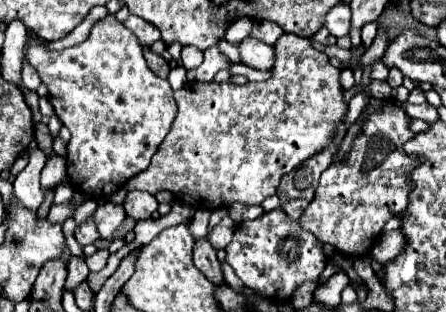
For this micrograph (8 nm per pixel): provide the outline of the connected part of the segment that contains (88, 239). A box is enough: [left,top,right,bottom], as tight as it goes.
[75,219,99,245]

